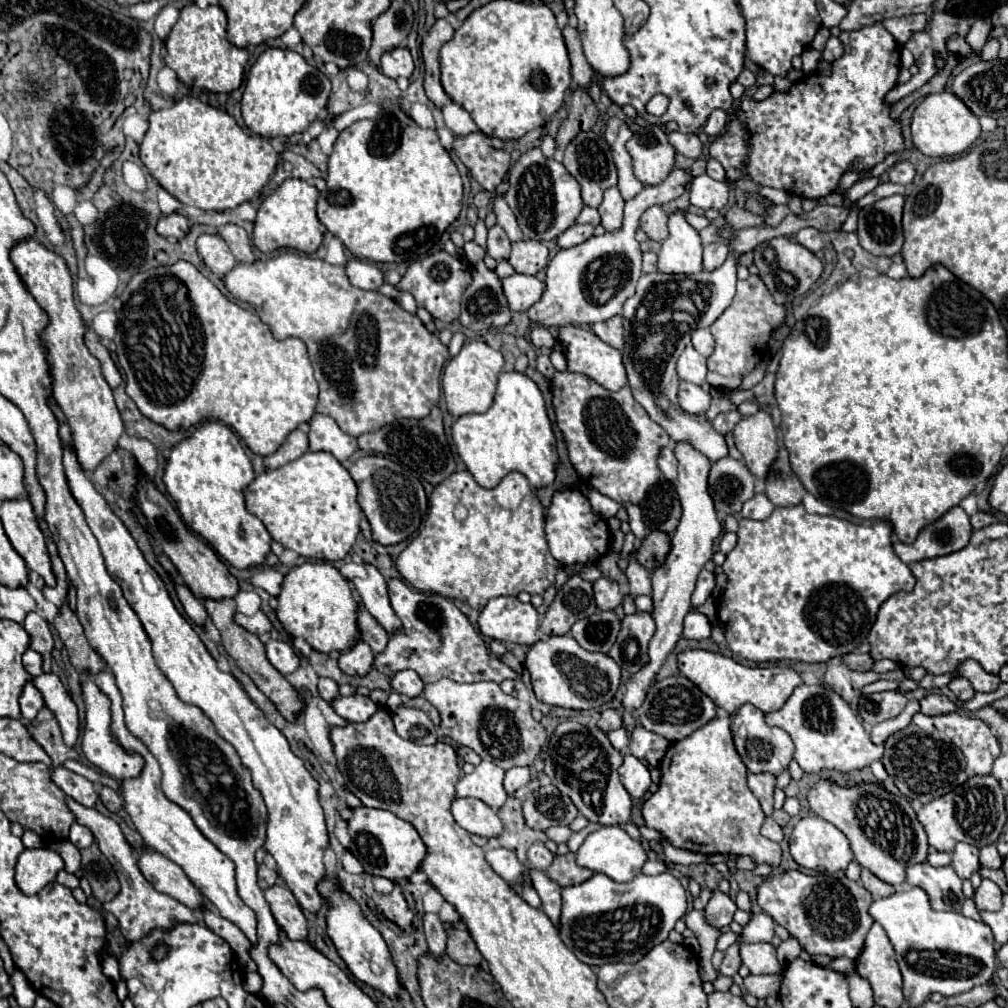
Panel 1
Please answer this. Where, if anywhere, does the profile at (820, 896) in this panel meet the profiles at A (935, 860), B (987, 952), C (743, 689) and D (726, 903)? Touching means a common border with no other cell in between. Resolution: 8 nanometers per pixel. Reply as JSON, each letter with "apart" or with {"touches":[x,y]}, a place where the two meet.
{"A":"apart","B":{"touches":[868,912]},"C":"apart","D":"apart"}

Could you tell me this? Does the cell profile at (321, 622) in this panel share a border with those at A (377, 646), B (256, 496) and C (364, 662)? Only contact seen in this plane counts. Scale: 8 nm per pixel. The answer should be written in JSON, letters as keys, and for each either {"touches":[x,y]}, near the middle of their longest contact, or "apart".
{"A":{"touches":[356,612]},"B":{"touches":[321,560]},"C":{"touches":[349,647]}}

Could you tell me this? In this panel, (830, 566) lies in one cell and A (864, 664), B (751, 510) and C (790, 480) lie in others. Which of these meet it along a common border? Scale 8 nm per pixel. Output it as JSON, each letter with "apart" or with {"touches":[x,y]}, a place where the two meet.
{"A":{"touches":[849,653]},"B":{"touches":[757,519]},"C":{"touches":[788,505]}}

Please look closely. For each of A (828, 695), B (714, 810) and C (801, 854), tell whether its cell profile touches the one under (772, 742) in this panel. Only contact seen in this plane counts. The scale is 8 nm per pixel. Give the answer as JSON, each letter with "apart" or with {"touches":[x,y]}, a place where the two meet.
{"A":{"touches":[784,731]},"B":{"touches":[735,747]},"C":"apart"}

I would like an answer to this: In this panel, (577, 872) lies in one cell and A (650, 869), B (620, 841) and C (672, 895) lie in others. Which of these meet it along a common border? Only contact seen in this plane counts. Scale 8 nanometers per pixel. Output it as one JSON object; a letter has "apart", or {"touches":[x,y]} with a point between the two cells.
{"A":"apart","B":{"touches":[581,865]},"C":{"touches":[578,883]}}

